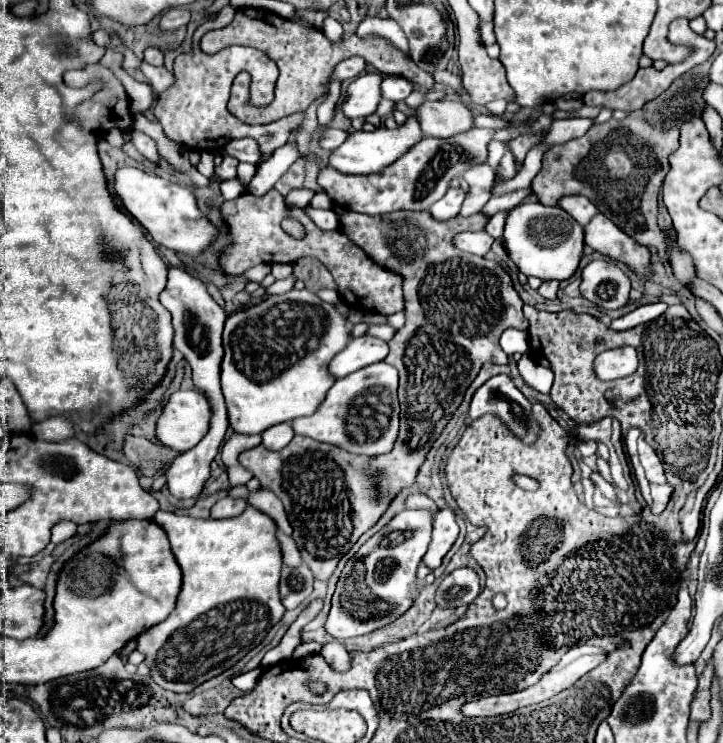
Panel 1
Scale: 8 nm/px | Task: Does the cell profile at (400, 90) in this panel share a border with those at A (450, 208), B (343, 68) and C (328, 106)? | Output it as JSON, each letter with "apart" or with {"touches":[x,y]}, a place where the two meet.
{"A":"apart","B":"apart","C":"apart"}

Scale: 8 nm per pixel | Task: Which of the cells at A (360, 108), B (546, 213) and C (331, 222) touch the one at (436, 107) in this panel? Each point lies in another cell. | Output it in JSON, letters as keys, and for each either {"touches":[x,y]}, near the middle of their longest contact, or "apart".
{"A":"apart","B":"apart","C":"apart"}

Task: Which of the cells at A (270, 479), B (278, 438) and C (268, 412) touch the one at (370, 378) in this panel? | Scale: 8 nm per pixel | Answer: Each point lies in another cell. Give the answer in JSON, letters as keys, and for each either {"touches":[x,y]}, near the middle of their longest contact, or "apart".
{"A":{"touches":[360,453]},"B":{"touches":[291,427]},"C":{"touches":[318,405]}}

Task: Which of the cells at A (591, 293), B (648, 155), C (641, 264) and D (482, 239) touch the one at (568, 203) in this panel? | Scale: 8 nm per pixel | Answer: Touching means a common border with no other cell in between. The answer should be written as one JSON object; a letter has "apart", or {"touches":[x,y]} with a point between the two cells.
{"A":"apart","B":{"touches":[584,196]},"C":{"touches":[590,220]},"D":"apart"}

